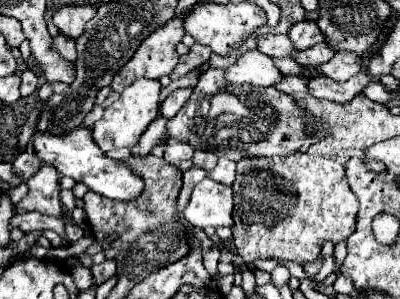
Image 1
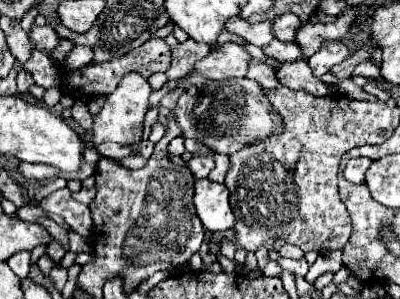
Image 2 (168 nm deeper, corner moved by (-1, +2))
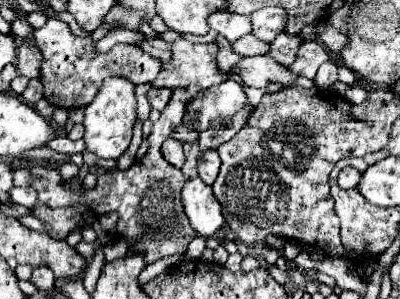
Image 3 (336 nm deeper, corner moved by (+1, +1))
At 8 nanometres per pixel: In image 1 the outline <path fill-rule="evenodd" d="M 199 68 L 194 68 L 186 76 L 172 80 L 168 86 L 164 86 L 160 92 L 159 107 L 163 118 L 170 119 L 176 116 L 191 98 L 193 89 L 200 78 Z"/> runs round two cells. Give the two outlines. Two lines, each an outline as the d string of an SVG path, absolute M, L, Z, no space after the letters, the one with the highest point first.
M194 68L191 70L186 76L182 76L179 79L172 80L168 86L164 86L160 92L159 98L159 107L161 108L161 104L163 104L164 100L166 100L167 96L171 94L172 91L177 90L179 88L192 88L194 89L196 84L198 84L198 80L200 78L199 68Z
M179 88L172 91L161 104L162 117L170 119L176 116L177 112L185 106L185 102L191 98L191 94L193 94L192 88Z

